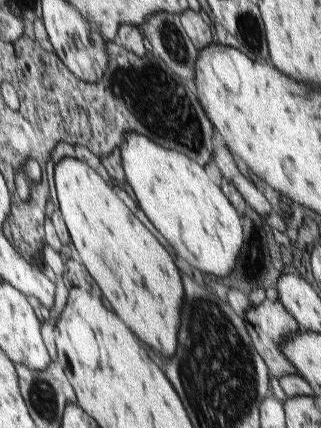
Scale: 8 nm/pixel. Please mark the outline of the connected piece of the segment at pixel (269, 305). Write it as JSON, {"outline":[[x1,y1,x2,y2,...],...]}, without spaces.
{"outline":[[264,299,257,307,251,307,245,311,245,322,247,323,247,333,252,341,257,355,262,356,266,367,270,369,270,374,278,380,281,376,295,374,295,368,285,359,284,354,280,351,280,345,292,333,299,331,296,321,289,315,289,312,276,299,274,303]]}

